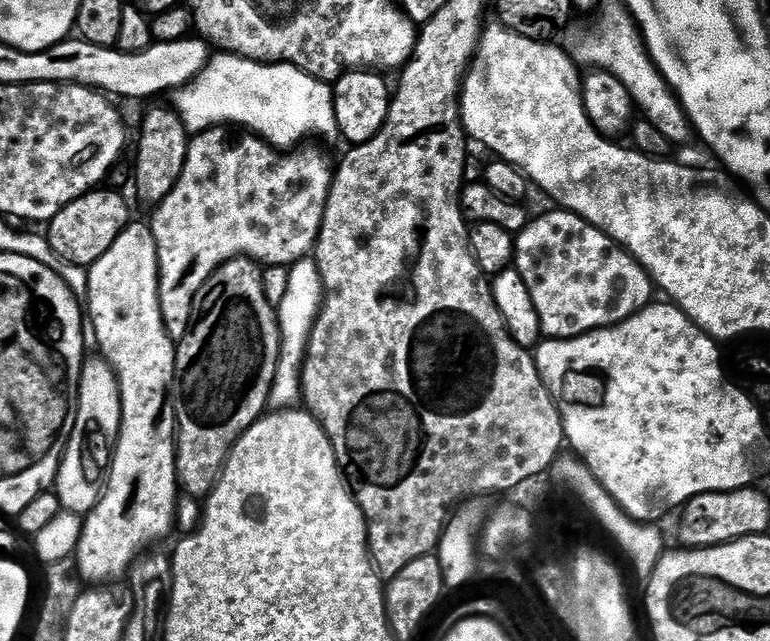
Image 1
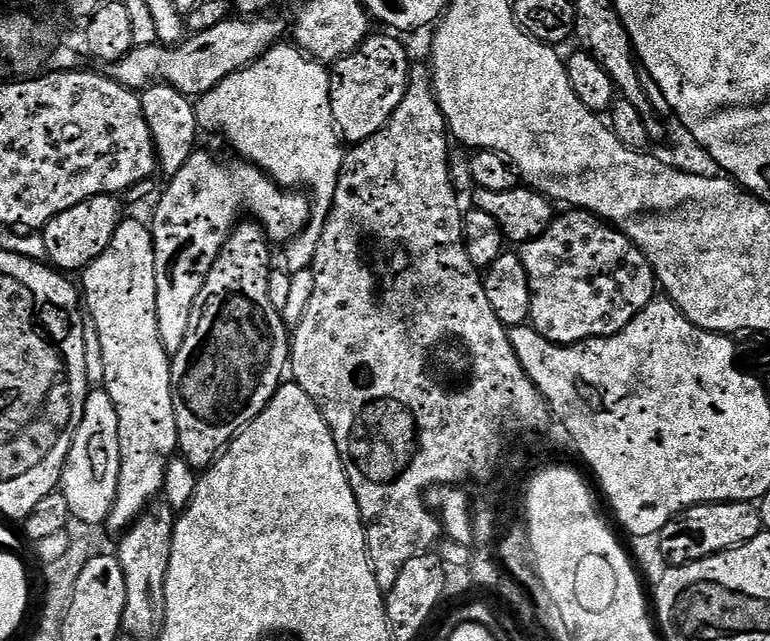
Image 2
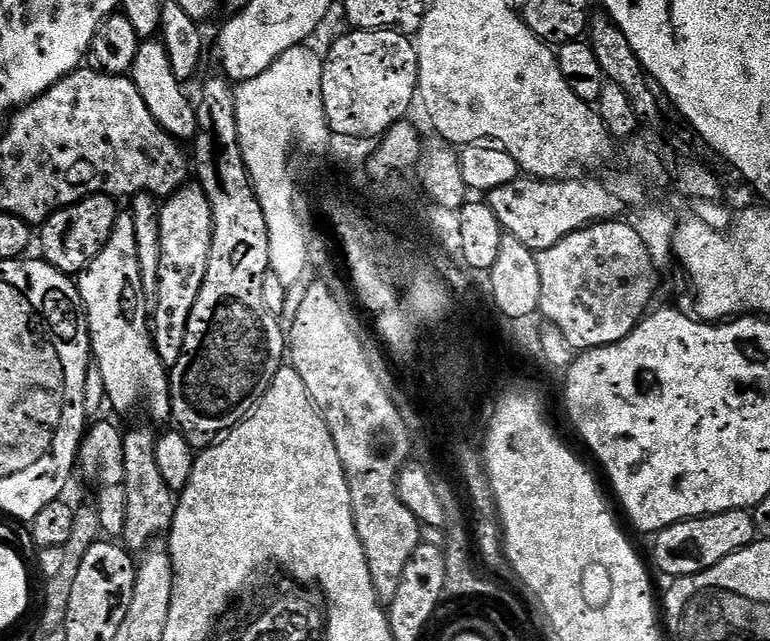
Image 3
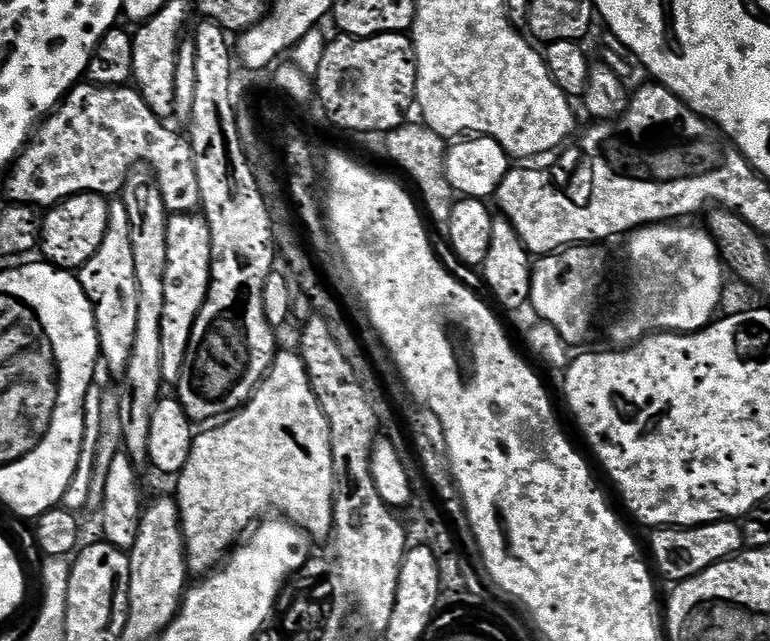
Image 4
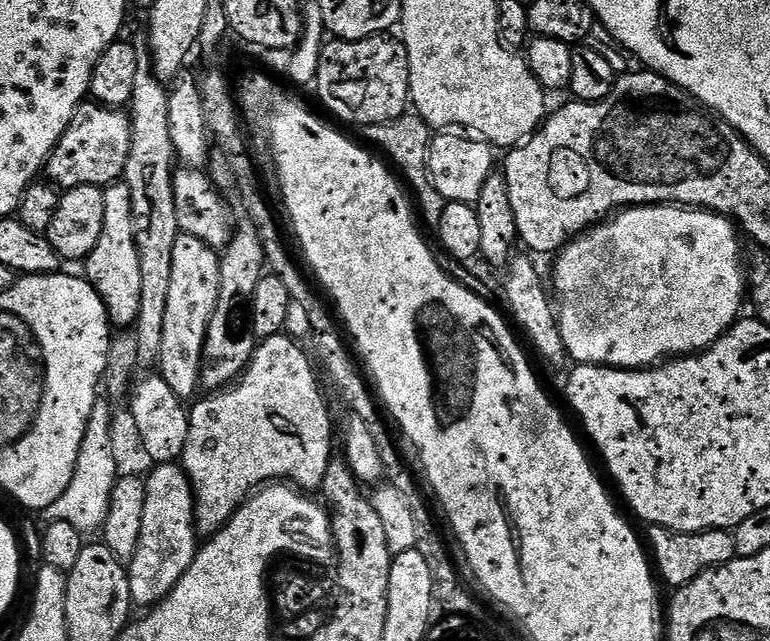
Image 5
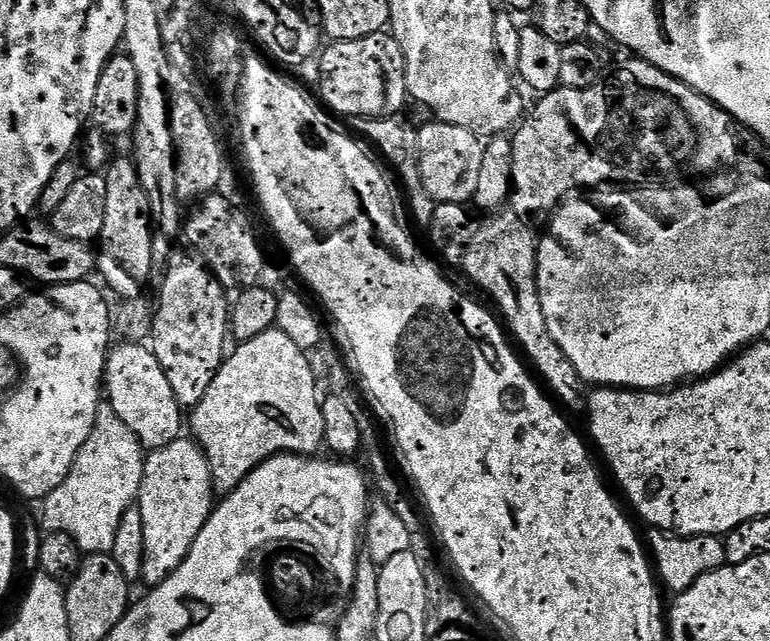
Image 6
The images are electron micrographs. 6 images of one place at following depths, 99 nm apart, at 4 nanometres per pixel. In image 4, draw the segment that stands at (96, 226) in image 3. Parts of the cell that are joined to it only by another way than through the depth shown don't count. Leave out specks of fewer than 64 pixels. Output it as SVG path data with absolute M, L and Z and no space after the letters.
M79 192L47 209L43 213L40 232L39 251L44 251L43 259L56 268L79 270L83 268L94 254L98 254L98 246L106 238L108 225L109 201L94 192Z

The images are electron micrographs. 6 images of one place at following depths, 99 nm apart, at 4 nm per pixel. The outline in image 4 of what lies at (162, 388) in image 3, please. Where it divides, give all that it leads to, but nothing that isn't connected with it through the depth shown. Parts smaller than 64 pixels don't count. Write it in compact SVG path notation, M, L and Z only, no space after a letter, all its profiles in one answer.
M116 198L109 203L106 238L98 246L98 254L79 269L78 275L80 285L96 309L103 363L108 363L110 371L123 374L134 350L134 332L138 330L138 282L134 278L134 253L130 247L130 218L126 218L123 199Z

